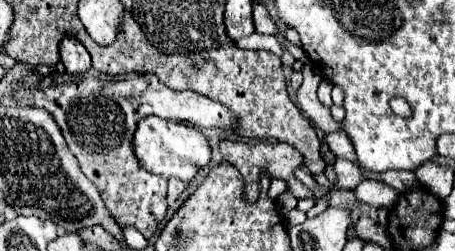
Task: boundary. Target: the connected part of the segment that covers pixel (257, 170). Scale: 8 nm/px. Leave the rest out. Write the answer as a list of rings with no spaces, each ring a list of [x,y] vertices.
[[[221,140],[219,142],[219,152],[223,156],[225,162],[233,164],[241,176],[245,178],[245,196],[249,203],[253,203],[257,200],[260,192],[259,176],[261,172],[269,172],[271,178],[279,178],[279,180],[285,180],[287,182],[287,190],[297,198],[313,198],[311,190],[295,176],[295,170],[303,166],[303,160],[301,160],[301,154],[291,146],[291,144],[285,144],[285,142],[237,142],[237,140]]]

